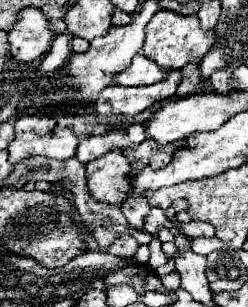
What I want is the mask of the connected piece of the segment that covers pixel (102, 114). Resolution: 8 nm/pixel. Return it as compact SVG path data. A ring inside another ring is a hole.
M171 70L167 80L157 82L153 86L137 86L137 88L109 86L99 94L93 110L99 118L137 116L143 110L151 108L155 102L173 98L179 82L181 82L181 72Z

